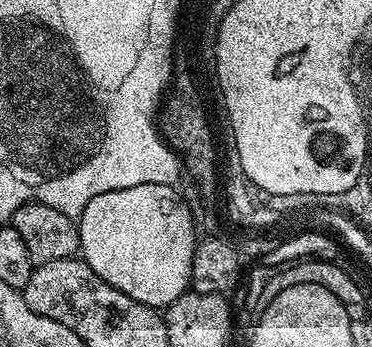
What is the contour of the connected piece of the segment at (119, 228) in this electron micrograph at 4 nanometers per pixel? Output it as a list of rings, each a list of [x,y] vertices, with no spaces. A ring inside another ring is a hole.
[[[138,186],[138,190],[120,188],[112,192],[104,192],[92,200],[88,200],[88,208],[84,208],[84,212],[81,218],[77,219],[77,223],[78,245],[81,257],[90,265],[92,272],[96,272],[96,276],[100,276],[100,280],[112,284],[112,288],[116,288],[120,292],[132,296],[132,300],[140,300],[140,304],[155,308],[171,306],[180,295],[187,293],[190,285],[192,256],[194,255],[194,247],[196,245],[196,232],[192,228],[191,217],[186,214],[186,210],[182,210],[182,202],[178,202],[178,198],[174,198],[174,194],[170,194],[170,190],[162,190],[162,186]]]

